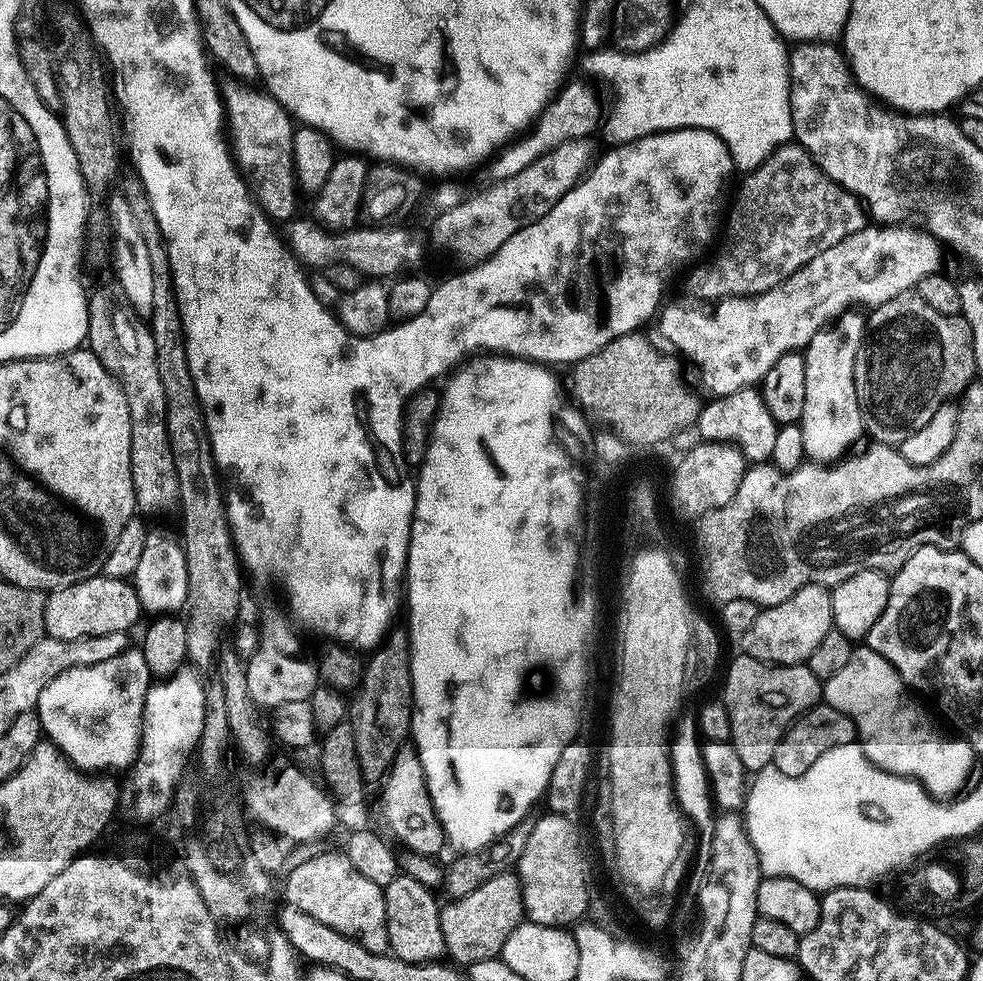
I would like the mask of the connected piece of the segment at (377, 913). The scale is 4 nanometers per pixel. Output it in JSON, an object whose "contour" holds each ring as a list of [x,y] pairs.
{"contour":[[[322,850],[287,874],[283,897],[287,903],[298,906],[298,910],[306,910],[306,914],[318,918],[318,922],[326,922],[326,926],[346,934],[351,940],[357,940],[368,952],[384,954],[389,951],[384,889],[358,874],[343,851]]]}

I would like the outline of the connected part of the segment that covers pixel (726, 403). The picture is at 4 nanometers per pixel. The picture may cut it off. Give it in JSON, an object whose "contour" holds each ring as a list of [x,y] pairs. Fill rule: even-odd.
{"contour":[[[755,387],[743,388],[725,396],[718,396],[701,407],[696,417],[695,431],[700,431],[699,439],[713,444],[729,444],[744,456],[748,462],[768,462],[772,459],[777,422],[764,406],[759,391]]]}

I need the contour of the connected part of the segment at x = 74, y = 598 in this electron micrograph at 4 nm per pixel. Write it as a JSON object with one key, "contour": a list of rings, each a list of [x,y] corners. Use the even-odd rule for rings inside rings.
{"contour":[[[101,574],[65,588],[51,589],[44,602],[44,631],[50,638],[59,640],[128,632],[139,616],[142,616],[142,609],[131,583]]]}

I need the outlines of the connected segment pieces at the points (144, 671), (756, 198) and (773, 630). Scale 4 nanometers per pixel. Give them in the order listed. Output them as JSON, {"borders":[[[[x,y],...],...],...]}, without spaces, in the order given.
{"borders":[[[[129,646],[124,651],[106,658],[106,662],[94,662],[94,666],[78,666],[58,674],[42,694],[34,711],[40,719],[43,735],[55,744],[68,760],[81,770],[112,770],[108,768],[127,769],[136,759],[139,749],[140,727],[144,699],[150,687],[150,677],[146,658],[139,647]]],[[[795,142],[783,144],[743,177],[732,209],[727,209],[726,223],[722,228],[724,241],[716,257],[701,268],[693,267],[688,276],[688,288],[700,300],[724,302],[729,298],[755,298],[778,286],[794,274],[810,258],[818,258],[822,250],[830,250],[842,238],[854,234],[866,224],[866,208],[852,193],[835,184],[812,160],[804,148]]],[[[807,584],[802,586],[802,590],[790,594],[786,602],[778,602],[769,608],[761,607],[758,618],[754,618],[754,626],[746,630],[742,652],[750,658],[761,660],[763,664],[803,664],[810,658],[810,654],[814,654],[818,642],[822,642],[822,638],[826,638],[826,634],[833,631],[833,628],[831,591],[823,584]]]]}

